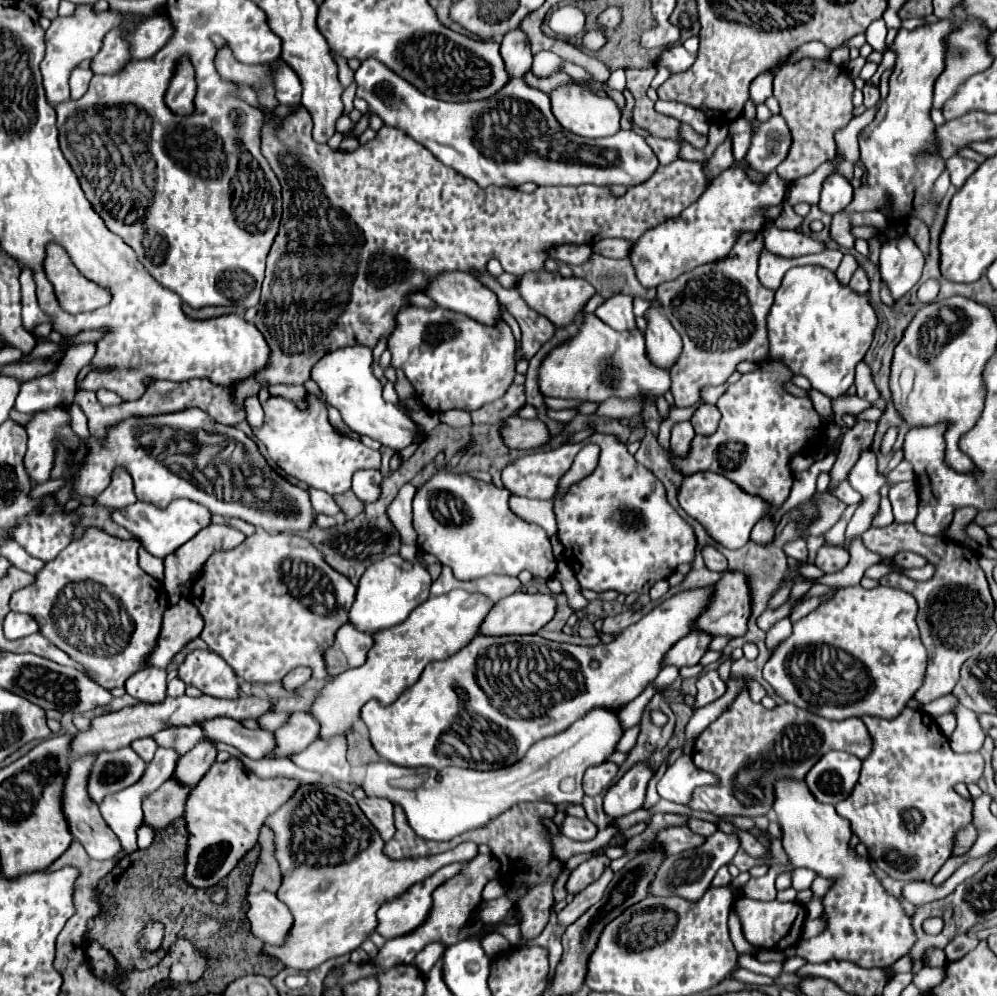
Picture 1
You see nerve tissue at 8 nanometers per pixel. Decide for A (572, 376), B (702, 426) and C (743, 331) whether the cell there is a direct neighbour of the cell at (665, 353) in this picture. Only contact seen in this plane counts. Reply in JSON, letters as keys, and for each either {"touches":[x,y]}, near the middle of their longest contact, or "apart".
{"A":{"touches":[649,357]},"B":"apart","C":{"touches":[676,331]}}

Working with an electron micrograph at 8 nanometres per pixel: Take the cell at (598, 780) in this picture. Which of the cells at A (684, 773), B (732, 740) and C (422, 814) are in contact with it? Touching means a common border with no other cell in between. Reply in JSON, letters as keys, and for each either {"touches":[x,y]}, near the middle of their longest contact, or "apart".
{"A":"apart","B":"apart","C":{"touches":[585,771]}}

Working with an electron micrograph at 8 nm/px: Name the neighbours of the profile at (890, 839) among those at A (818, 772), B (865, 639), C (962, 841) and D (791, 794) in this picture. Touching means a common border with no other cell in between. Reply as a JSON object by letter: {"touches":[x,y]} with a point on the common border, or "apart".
{"A":{"touches":[854,786]},"B":{"touches":[883,718]},"C":{"touches":[955,833]},"D":{"touches":[844,818]}}

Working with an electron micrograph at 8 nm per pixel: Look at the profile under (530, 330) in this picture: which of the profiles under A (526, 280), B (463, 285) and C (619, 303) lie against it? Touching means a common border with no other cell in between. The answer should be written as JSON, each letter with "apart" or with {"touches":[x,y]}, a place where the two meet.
{"A":{"touches":[533,308]},"B":{"touches":[490,290]},"C":"apart"}

